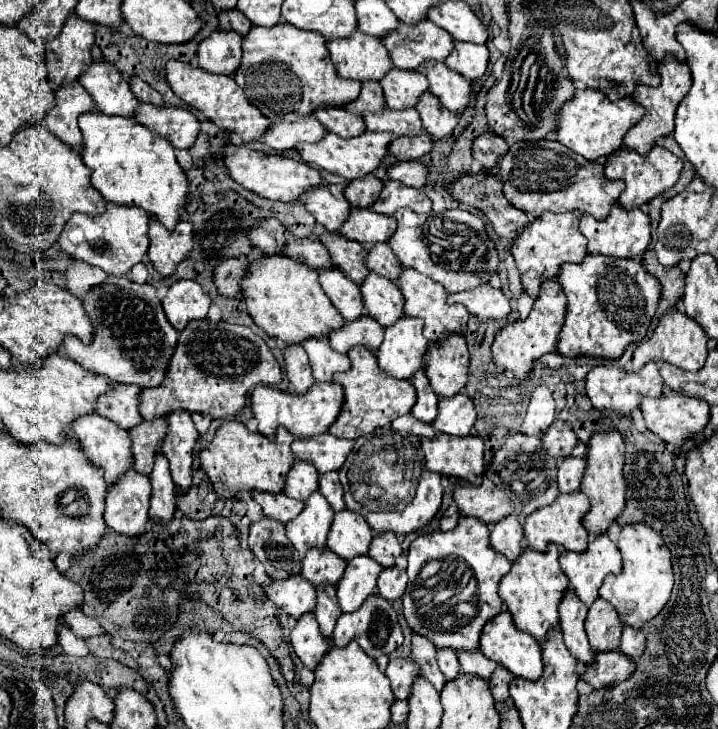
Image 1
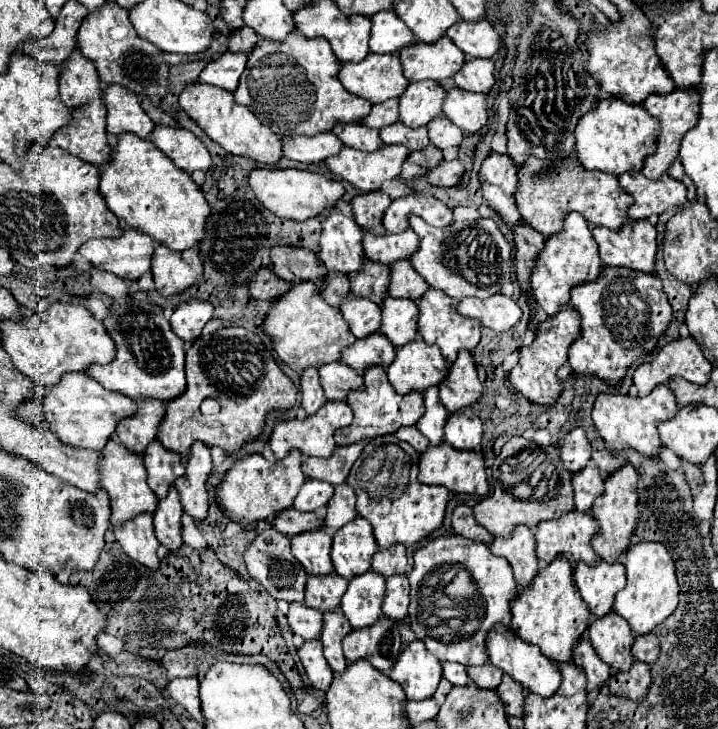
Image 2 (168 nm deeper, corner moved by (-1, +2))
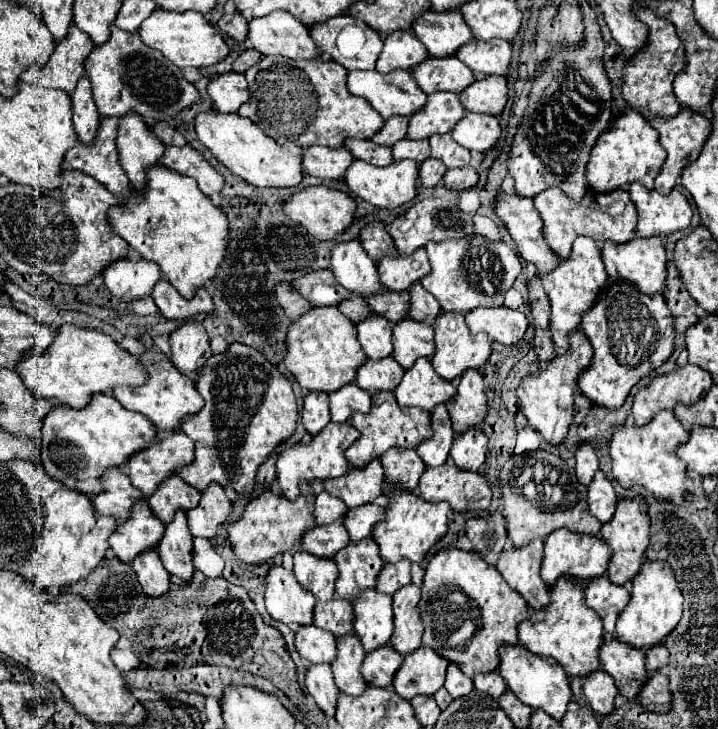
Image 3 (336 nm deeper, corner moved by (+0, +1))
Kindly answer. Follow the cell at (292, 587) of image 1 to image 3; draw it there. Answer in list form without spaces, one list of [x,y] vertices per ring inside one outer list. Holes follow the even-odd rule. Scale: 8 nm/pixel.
[[[300,625],[296,631],[296,651],[310,663],[332,663],[336,657],[336,641],[330,631],[314,625]]]

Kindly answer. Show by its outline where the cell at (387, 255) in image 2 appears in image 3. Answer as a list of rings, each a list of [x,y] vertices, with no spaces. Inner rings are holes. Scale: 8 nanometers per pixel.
[[[420,247],[408,255],[384,255],[378,261],[378,275],[384,287],[392,291],[406,291],[430,271],[426,251]]]

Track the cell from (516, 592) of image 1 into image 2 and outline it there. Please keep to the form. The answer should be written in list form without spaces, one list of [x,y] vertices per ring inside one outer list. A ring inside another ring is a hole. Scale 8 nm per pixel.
[[[565,556],[553,560],[545,570],[541,570],[529,588],[523,588],[521,594],[511,602],[511,630],[525,640],[527,644],[539,646],[539,650],[555,660],[557,664],[573,660],[573,648],[579,638],[589,628],[589,608],[579,596],[573,582],[573,568]]]

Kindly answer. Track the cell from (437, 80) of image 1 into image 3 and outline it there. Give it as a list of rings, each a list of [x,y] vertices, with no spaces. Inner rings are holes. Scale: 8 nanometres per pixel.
[[[466,111],[460,123],[452,129],[452,137],[470,151],[488,151],[500,137],[500,125],[494,115]]]

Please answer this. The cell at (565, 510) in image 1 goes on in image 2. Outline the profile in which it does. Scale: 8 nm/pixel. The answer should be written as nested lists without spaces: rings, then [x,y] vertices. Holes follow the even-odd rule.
[[[577,510],[563,514],[557,520],[541,522],[535,528],[537,558],[549,564],[561,554],[571,556],[575,562],[583,560],[585,564],[595,566],[599,556],[591,548],[591,538],[597,530],[597,520],[591,514],[581,514]]]

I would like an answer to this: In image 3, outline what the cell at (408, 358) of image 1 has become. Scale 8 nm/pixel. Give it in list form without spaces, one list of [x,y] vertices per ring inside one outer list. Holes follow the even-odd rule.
[[[418,357],[416,363],[404,371],[402,381],[394,389],[400,407],[416,405],[424,411],[432,411],[438,403],[444,403],[456,395],[452,381],[436,375],[428,357]]]

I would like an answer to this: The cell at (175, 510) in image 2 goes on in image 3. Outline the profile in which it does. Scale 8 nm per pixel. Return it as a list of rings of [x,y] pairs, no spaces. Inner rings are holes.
[[[176,511],[174,519],[164,527],[164,535],[158,543],[158,555],[168,573],[178,575],[184,581],[192,577],[192,535],[188,531],[184,511]]]

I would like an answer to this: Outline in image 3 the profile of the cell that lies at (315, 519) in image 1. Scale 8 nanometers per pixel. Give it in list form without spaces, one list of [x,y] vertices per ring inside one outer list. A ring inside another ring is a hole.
[[[306,551],[294,553],[294,573],[304,589],[316,595],[320,601],[334,597],[336,563],[326,557],[316,557]]]

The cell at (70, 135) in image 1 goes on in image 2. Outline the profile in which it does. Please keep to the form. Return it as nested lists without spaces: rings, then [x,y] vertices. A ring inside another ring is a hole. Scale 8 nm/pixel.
[[[93,100],[91,104],[73,110],[73,122],[61,128],[51,146],[63,148],[69,154],[95,164],[97,168],[109,162],[109,140],[107,140],[107,108],[103,100]]]

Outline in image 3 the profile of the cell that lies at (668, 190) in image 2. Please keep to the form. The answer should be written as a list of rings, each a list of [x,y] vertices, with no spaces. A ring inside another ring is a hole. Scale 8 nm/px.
[[[632,183],[628,193],[638,209],[638,237],[668,235],[690,225],[692,207],[680,191],[672,189],[668,195],[662,195],[646,189],[642,183]]]

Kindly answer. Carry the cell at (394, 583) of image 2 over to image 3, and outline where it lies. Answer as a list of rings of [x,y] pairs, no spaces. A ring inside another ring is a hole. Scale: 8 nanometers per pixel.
[[[406,585],[394,593],[394,633],[390,645],[400,653],[408,655],[422,645],[424,625],[418,611],[420,601],[420,587]]]

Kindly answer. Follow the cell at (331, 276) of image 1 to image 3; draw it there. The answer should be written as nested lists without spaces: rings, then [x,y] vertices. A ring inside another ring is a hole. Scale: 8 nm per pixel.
[[[370,315],[356,323],[358,341],[370,359],[392,353],[392,323],[380,315]]]

